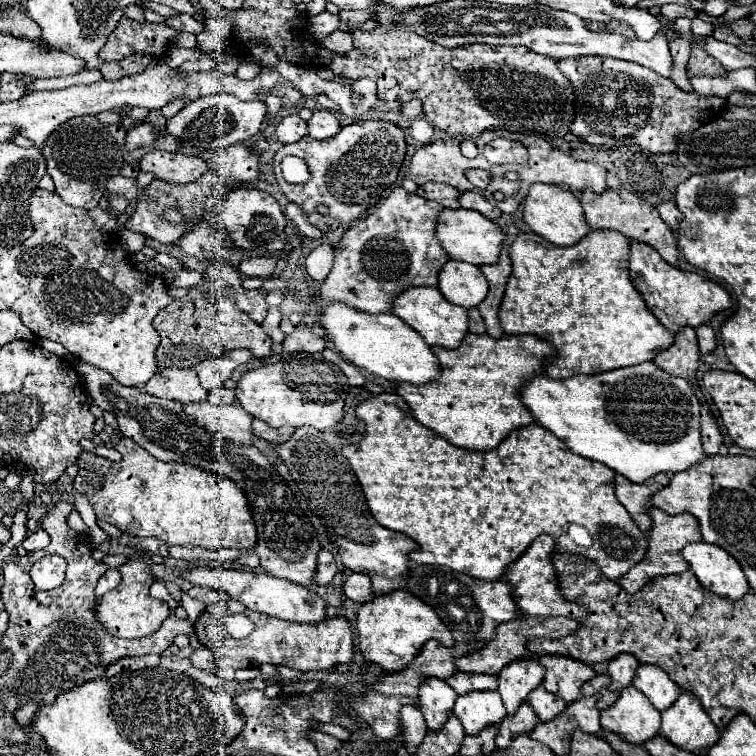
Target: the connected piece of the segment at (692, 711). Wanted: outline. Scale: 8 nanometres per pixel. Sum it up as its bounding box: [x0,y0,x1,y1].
[661,692,721,752]

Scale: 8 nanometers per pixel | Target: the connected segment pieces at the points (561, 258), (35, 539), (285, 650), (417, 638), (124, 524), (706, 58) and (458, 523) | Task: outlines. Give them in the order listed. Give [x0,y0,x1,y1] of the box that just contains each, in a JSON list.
[[499,230,673,378],[21,530,49,552],[195,600,353,685],[357,590,455,672],[73,438,257,550],[687,46,725,74],[343,392,647,582]]

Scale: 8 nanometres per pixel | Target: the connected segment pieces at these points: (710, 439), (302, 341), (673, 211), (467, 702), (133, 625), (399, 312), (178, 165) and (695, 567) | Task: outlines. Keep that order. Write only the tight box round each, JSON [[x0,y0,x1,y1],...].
[[701,407,724,456],[283,328,327,352],[657,202,683,232],[453,690,507,734],[97,560,169,638],[391,288,469,348],[139,150,207,184],[683,542,749,602]]

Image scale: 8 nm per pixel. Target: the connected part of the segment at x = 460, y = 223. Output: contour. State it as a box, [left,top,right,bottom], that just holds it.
[437,208,505,266]

